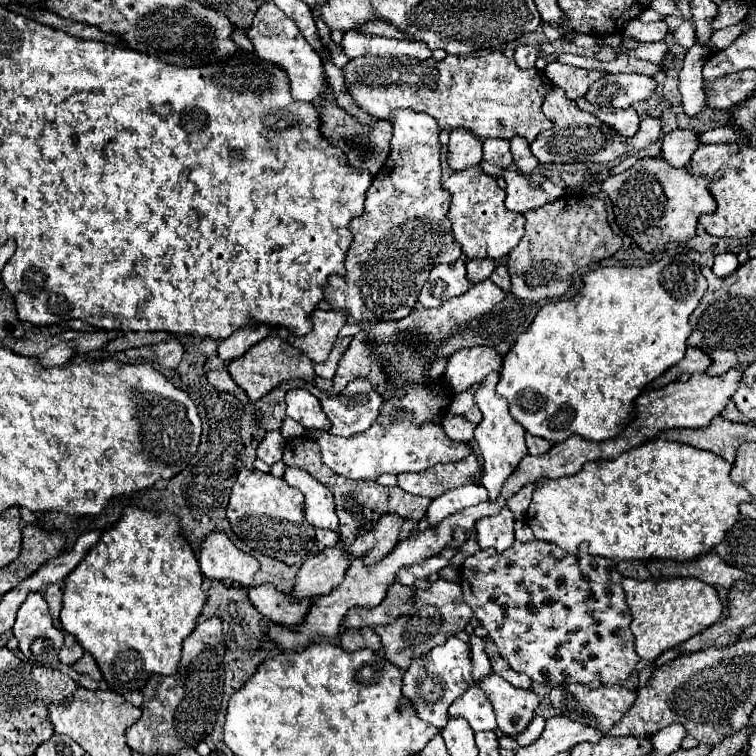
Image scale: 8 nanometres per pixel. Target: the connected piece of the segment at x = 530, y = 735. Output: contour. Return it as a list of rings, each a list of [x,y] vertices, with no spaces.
[[[534,716],[534,720],[530,722],[530,726],[522,732],[522,734],[516,734],[516,742],[520,746],[530,746],[534,740],[538,740],[538,736],[542,734],[544,730],[544,718],[542,716]]]

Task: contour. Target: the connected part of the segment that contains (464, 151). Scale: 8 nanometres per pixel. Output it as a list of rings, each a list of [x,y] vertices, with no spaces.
[[[464,128],[452,130],[448,142],[448,166],[458,172],[480,164],[480,160],[482,160],[482,140],[478,140]]]

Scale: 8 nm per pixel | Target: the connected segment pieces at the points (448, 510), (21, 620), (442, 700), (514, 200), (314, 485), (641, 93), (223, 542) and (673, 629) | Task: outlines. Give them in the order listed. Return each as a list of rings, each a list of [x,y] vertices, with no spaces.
[[[466,484],[454,490],[446,490],[442,496],[434,498],[426,510],[426,520],[430,528],[436,528],[444,518],[456,514],[472,504],[488,500],[488,492],[482,484]]]
[[[40,592],[28,594],[18,610],[12,634],[26,660],[38,664],[56,662],[58,652],[64,646],[64,632],[54,628],[50,608]]]
[[[450,636],[446,644],[434,646],[428,656],[414,658],[408,672],[404,674],[402,696],[414,708],[416,716],[436,728],[444,728],[448,722],[448,708],[450,704],[466,692],[474,684],[472,680],[472,662],[470,662],[470,648],[456,636]]]
[[[504,170],[502,176],[506,180],[504,206],[512,212],[526,214],[528,210],[554,202],[564,194],[562,188],[552,184],[542,174],[522,174],[522,172]]]
[[[294,466],[286,468],[284,480],[304,494],[304,498],[306,498],[304,514],[306,514],[306,520],[314,528],[326,528],[326,530],[338,528],[338,516],[336,516],[336,510],[334,510],[334,496],[332,496],[330,490],[326,490],[308,472],[294,468]]]
[[[604,74],[596,80],[588,92],[586,100],[590,104],[606,104],[614,108],[628,108],[634,102],[648,100],[656,90],[656,82],[642,74]]]
[[[210,532],[198,546],[202,574],[210,580],[232,580],[248,586],[260,568],[258,560],[238,550],[224,532]]]
[[[624,578],[622,588],[626,592],[626,600],[632,612],[632,634],[634,648],[642,660],[654,660],[664,650],[670,650],[694,634],[702,632],[702,628],[712,626],[722,616],[722,602],[716,594],[716,588],[710,588],[702,580],[694,578],[672,578],[672,580],[632,580]]]

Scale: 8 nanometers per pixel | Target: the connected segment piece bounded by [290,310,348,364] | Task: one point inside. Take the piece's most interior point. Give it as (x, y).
(327, 323)

